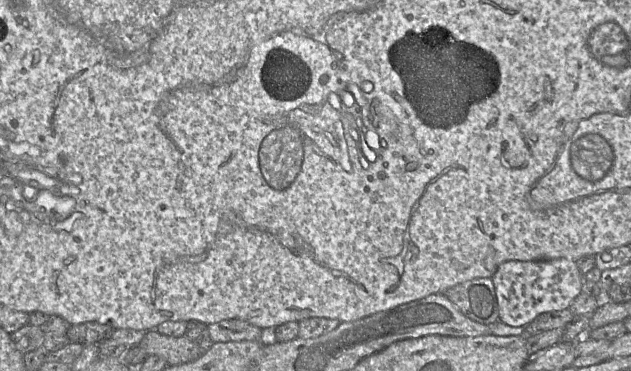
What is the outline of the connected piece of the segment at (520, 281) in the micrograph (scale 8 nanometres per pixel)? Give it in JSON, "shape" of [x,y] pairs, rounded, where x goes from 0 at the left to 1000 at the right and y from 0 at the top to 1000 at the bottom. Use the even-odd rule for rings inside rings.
{"shape":[[[886,695],[870,704],[802,704],[778,752],[788,801],[791,865],[811,881],[832,881],[857,846],[900,833],[921,790],[926,744],[911,704]]]}

